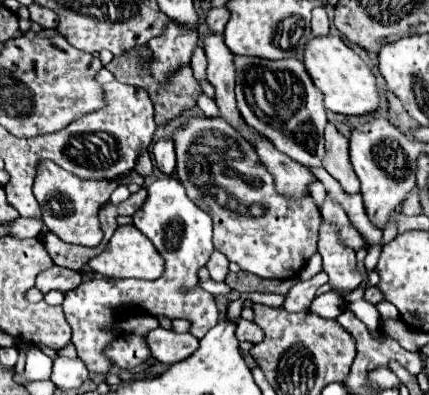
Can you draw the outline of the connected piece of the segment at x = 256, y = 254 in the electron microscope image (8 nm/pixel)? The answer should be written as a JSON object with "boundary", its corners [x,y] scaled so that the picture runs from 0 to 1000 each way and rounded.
{"boundary":[[[448,299],[410,334],[406,370],[415,400],[410,435],[434,476],[438,501],[499,557],[499,628],[536,663],[550,663],[569,689],[597,694],[606,704],[667,709],[695,699],[718,658],[737,643],[741,572],[751,562],[727,496],[713,491],[695,506],[671,506],[667,496],[648,491],[639,446],[611,420],[592,370],[517,299]]]}

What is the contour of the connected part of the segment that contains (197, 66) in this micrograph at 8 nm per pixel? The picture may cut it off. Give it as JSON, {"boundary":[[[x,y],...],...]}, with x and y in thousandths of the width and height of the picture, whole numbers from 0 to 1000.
{"boundary":[[[457,122],[452,127],[452,142],[448,142],[448,177],[452,177],[452,197],[462,203],[462,208],[471,208],[471,203],[480,203],[480,137],[476,137],[476,127],[471,122]]]}

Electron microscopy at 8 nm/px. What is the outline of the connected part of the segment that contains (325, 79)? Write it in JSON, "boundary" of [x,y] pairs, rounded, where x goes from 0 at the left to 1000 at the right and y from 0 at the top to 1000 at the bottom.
{"boundary":[[[793,91],[727,96],[723,111],[713,111],[704,157],[713,162],[713,177],[723,182],[732,213],[751,228],[755,268],[765,278],[802,294],[848,294],[886,273],[886,228],[876,218],[876,192]]]}

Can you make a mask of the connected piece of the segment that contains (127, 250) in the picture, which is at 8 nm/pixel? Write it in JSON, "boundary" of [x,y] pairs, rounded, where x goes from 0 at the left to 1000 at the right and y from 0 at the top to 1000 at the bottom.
{"boundary":[[[280,572],[256,603],[247,633],[214,653],[205,673],[247,699],[247,704],[322,704],[322,709],[364,709],[382,689],[382,653],[368,648],[359,618],[317,577],[317,572]]]}

